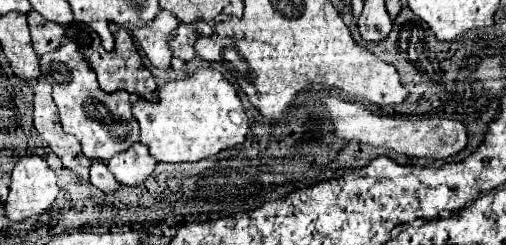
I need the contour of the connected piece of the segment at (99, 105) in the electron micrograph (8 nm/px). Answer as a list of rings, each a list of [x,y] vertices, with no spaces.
[[[65,43],[51,53],[45,53],[39,67],[39,79],[53,85],[53,101],[59,107],[63,131],[77,137],[89,159],[109,161],[115,153],[139,141],[139,125],[131,113],[129,93],[121,89],[115,93],[103,93],[95,81],[93,69],[87,65],[87,61],[83,61],[83,57],[79,57],[75,43]]]

